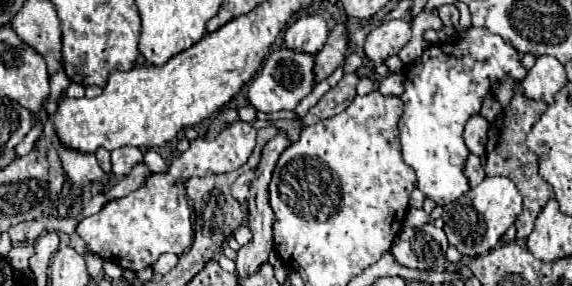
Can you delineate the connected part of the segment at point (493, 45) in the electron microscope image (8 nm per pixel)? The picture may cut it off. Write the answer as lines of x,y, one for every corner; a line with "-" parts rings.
471,26
465,32
457,32
455,42
451,44
433,44
423,54
405,68
405,92
401,96
405,104
405,112
399,120
399,132
401,132
401,150
403,150
403,160
409,164
419,180
419,190
435,200
439,206
447,206
455,202
461,194
469,190
467,178
463,176
463,164
469,156
467,146
463,142
463,128
467,120
481,110
481,102
485,96
493,94
497,84
501,82
523,82
527,76
525,66
521,64
521,58
517,56
517,50
507,44
501,36
491,34
487,28

